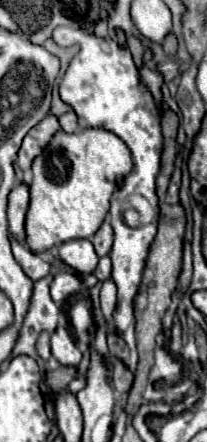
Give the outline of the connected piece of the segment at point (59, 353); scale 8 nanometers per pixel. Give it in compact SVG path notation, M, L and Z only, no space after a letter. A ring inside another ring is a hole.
M56 328L52 334L52 356L64 366L78 366L82 360L82 352L76 348L66 328Z

